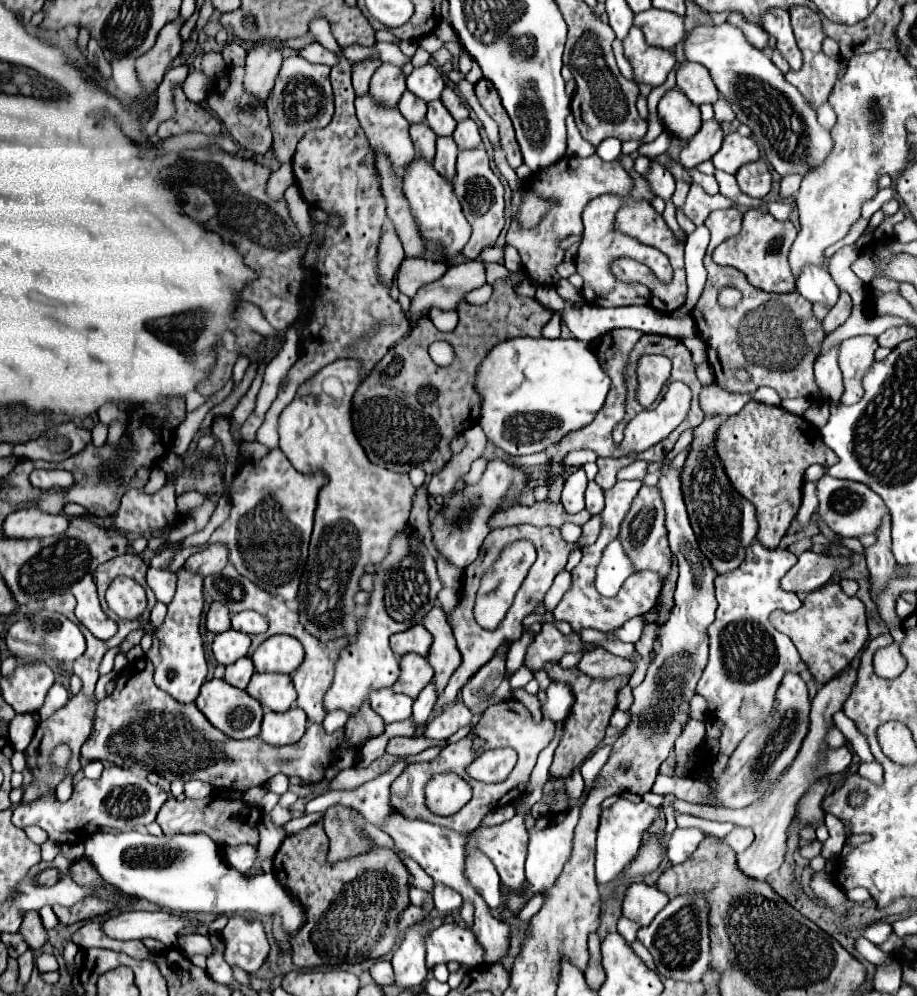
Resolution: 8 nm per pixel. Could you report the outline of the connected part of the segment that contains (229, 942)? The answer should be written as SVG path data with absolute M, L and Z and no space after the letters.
M232 916L222 930L222 942L224 960L248 974L254 974L264 964L270 950L262 922L250 916Z

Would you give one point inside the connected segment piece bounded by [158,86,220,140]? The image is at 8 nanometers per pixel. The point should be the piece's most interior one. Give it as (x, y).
(189, 116)

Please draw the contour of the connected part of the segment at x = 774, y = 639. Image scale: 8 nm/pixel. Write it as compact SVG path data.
M754 542L748 550L746 550L746 558L742 562L742 566L738 566L732 572L720 574L716 578L716 600L718 600L718 610L716 610L716 620L710 624L708 628L708 636L710 636L710 660L708 666L704 668L704 674L696 686L696 694L704 696L710 704L710 712L720 718L724 722L724 732L720 738L720 754L730 756L738 744L742 742L742 738L756 726L764 724L768 720L768 716L774 710L774 702L776 702L776 690L782 682L782 676L786 672L802 672L806 668L806 664L802 664L796 646L792 644L792 640L778 632L772 622L770 622L770 614L774 610L784 610L784 612L794 612L802 606L800 598L792 592L784 592L780 588L780 578L796 564L796 556L792 552L788 552L786 548L772 548L768 550L766 546Z

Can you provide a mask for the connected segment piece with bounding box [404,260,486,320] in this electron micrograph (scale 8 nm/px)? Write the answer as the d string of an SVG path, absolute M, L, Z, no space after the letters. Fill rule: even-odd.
M468 260L450 266L440 280L422 286L416 292L416 296L410 302L410 310L404 312L404 318L418 320L426 316L432 308L456 310L458 304L464 302L466 294L472 292L474 288L480 288L484 282L486 282L486 274L482 262ZM472 272L476 272L476 278L472 278Z

